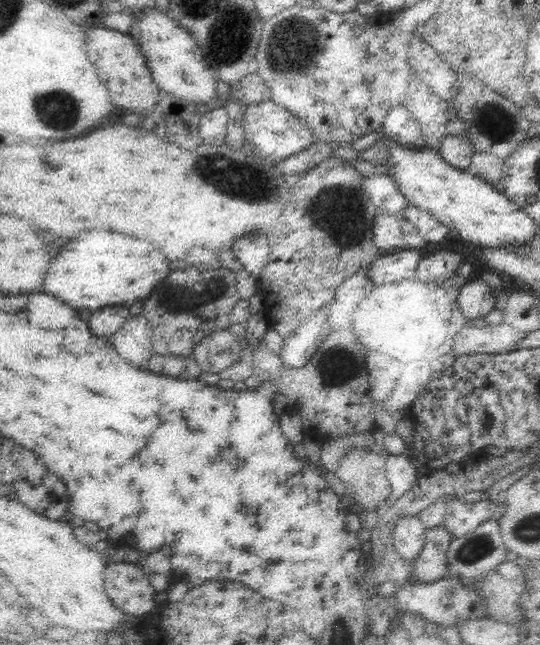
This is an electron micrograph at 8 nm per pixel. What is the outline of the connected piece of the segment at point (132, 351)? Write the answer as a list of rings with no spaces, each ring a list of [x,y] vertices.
[[[140,310],[136,314],[138,316],[130,316],[116,334],[107,338],[116,346],[117,353],[124,360],[132,366],[142,367],[156,352],[153,350],[153,336],[148,320]]]

